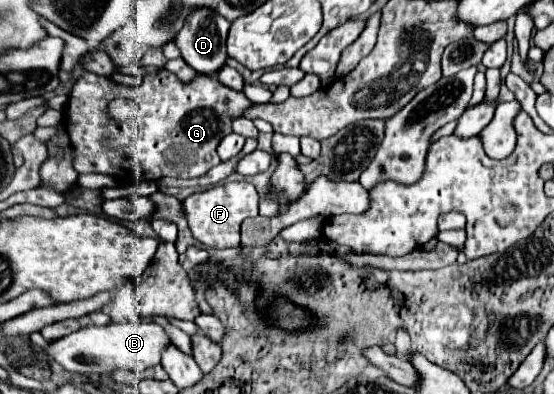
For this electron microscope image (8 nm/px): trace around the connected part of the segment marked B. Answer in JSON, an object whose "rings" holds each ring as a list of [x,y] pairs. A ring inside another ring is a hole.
{"rings":[[[153,321],[139,323],[109,323],[105,327],[85,327],[63,339],[49,343],[47,357],[53,357],[67,371],[75,373],[111,373],[115,369],[127,369],[141,375],[145,369],[161,365],[161,353],[171,345],[171,337],[165,329]]]}

